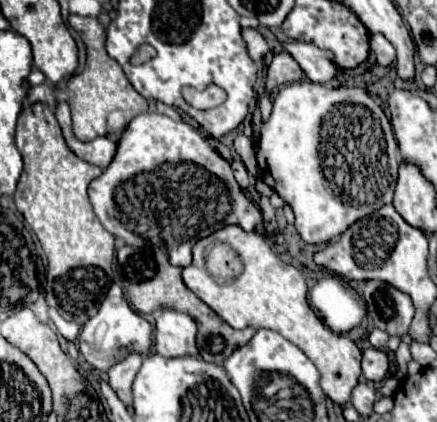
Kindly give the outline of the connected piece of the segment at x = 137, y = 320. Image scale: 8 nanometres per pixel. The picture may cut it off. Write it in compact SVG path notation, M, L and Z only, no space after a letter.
M112 284L98 314L94 318L90 318L90 322L86 322L82 328L82 336L78 338L78 348L80 348L82 356L96 370L106 372L118 358L122 358L122 354L126 354L130 350L148 354L150 346L152 346L152 326L140 314L130 310L122 288L118 284Z

